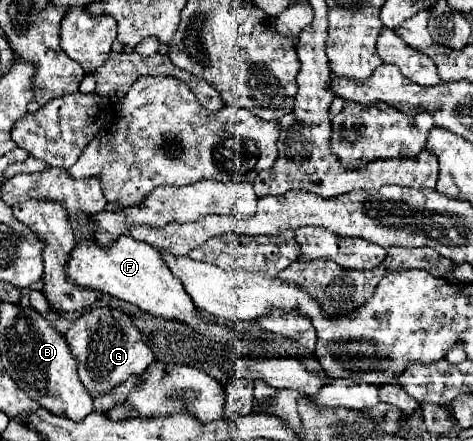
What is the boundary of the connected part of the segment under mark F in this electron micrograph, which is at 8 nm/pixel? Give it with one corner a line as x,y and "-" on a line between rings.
120,235
110,245
102,245
96,239
84,237
70,251
66,271
68,271
66,273
68,279
80,287
104,291
108,295
114,295
114,297
124,299
128,303
134,303
140,309
144,309
152,315
164,317
164,319
184,321
184,323
192,325
194,329
198,329
200,333
204,333
216,341
224,341
224,343
236,343
238,341
236,331
196,317
196,307
192,305
192,299
186,295
180,279
174,277
172,271
164,265
158,251
144,241
132,239
130,235

